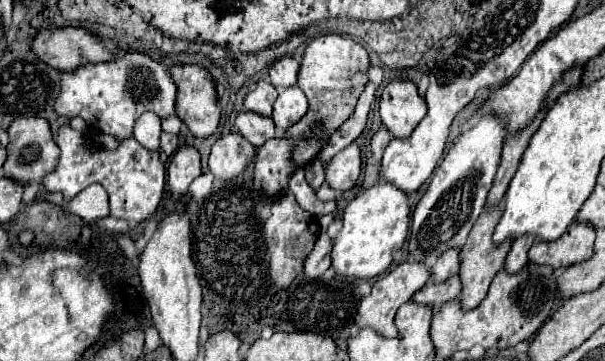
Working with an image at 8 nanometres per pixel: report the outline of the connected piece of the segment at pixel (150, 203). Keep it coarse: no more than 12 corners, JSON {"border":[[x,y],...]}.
{"border":[[60,129],[44,177],[70,201],[100,183],[112,217],[154,217],[164,163],[134,137],[108,151]]}

